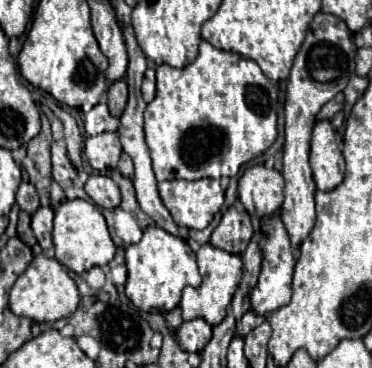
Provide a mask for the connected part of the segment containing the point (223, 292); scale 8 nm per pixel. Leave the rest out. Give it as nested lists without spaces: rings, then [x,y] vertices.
[[[205,243],[197,251],[197,263],[199,263],[199,271],[201,271],[203,281],[197,289],[195,287],[183,289],[183,297],[181,297],[181,303],[179,303],[181,315],[183,315],[183,321],[191,321],[193,317],[203,317],[211,325],[217,325],[225,319],[229,301],[233,299],[233,293],[237,291],[237,285],[241,281],[243,261],[241,261],[241,255],[227,253],[223,249],[213,247],[211,243]]]

